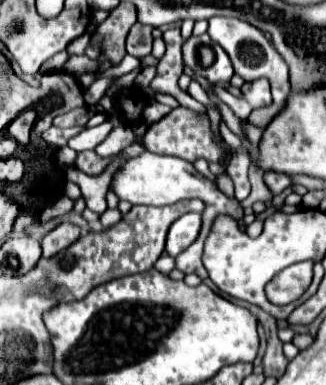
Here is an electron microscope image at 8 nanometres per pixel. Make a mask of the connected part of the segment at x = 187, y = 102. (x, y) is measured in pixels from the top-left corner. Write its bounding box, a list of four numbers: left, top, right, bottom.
[148,26,206,116]

